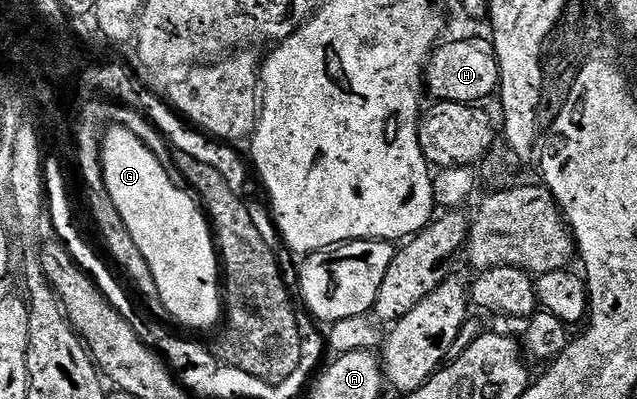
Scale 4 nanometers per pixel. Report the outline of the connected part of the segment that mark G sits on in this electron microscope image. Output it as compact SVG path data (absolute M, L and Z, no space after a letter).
M125 124L114 125L100 139L107 192L155 278L168 317L193 330L205 330L218 321L217 326L223 318L223 290L219 285L219 253L210 219L184 185L173 183L152 148L128 129L131 128Z

